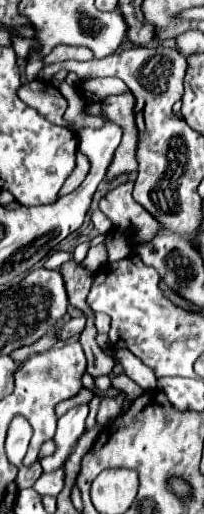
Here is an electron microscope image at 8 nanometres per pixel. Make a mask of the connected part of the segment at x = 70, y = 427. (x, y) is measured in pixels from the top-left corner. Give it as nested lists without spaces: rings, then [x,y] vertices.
[[[77,405],[73,409],[69,409],[57,425],[57,433],[55,433],[55,443],[57,443],[57,451],[49,457],[41,459],[41,467],[43,471],[53,471],[57,467],[61,467],[65,463],[65,459],[69,457],[73,445],[77,443],[77,439],[83,435],[85,431],[85,419],[89,415],[89,405]]]

